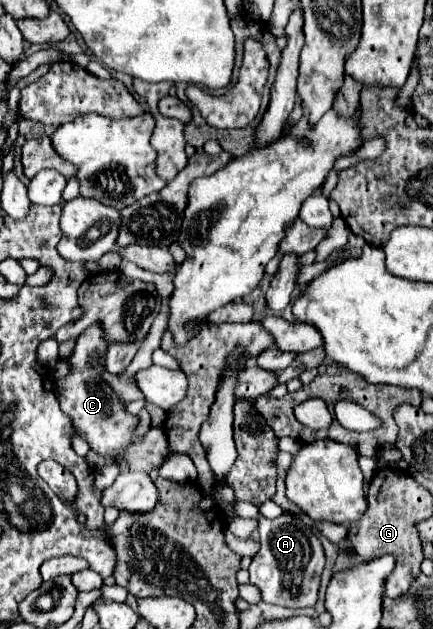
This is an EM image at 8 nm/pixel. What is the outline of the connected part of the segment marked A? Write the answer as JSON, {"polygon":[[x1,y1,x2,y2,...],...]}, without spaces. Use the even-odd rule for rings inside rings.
{"polygon":[[288,512,274,520,264,516,256,520,260,532,260,552,252,558,248,572,250,582,260,588,262,600,268,604,280,604,284,608,314,606,318,600,320,576,324,570,324,550,320,540,308,526,304,526]]}

